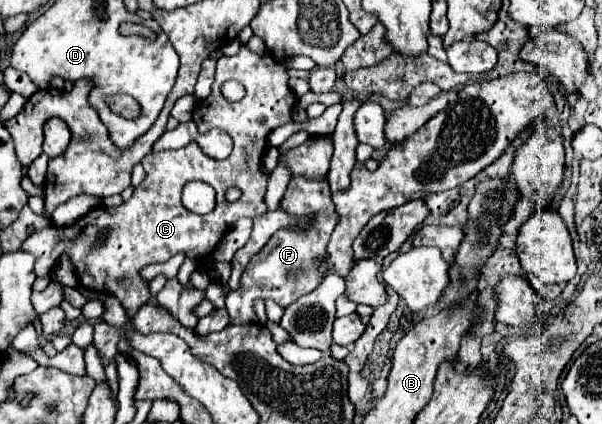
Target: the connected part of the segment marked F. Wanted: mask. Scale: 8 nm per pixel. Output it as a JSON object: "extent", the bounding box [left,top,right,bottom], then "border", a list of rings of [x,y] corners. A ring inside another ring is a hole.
{"extent":[226,177,338,325],"border":[[[292,177],[280,201],[280,209],[284,209],[288,215],[294,215],[294,217],[312,215],[312,221],[306,227],[298,225],[298,227],[280,229],[278,233],[270,237],[270,241],[266,243],[266,247],[262,247],[262,251],[254,257],[254,261],[248,263],[240,279],[240,287],[236,291],[230,291],[226,297],[226,309],[230,313],[232,325],[256,323],[256,313],[252,309],[254,299],[274,299],[278,305],[288,307],[302,295],[314,291],[322,283],[328,271],[326,261],[318,261],[326,257],[326,245],[330,241],[334,227],[338,225],[338,213],[332,203],[328,181]]]}

